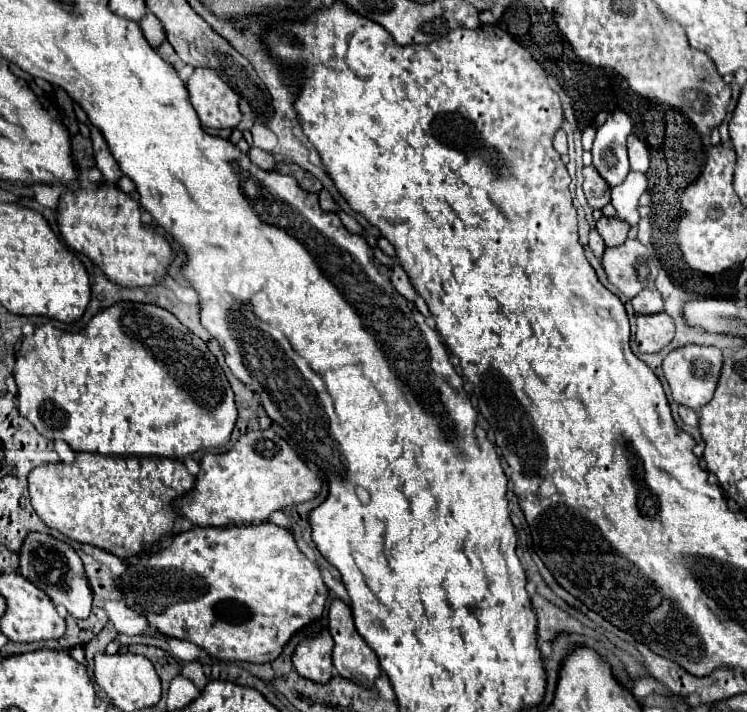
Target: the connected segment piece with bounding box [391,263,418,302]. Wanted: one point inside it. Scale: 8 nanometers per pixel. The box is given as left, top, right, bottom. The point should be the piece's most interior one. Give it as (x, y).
(400, 280)

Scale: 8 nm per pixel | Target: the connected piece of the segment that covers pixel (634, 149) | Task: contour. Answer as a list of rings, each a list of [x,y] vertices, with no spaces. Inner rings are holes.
[[[634,133],[628,137],[628,157],[630,157],[630,169],[646,173],[650,167],[650,151],[648,145],[636,137]]]

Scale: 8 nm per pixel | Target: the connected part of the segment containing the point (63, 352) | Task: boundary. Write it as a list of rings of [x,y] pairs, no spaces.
[[[118,301],[112,307],[100,309],[86,329],[80,333],[62,331],[58,327],[52,327],[48,323],[38,325],[34,329],[34,335],[22,337],[18,349],[16,349],[16,365],[14,365],[14,381],[18,387],[18,411],[22,417],[26,417],[38,433],[42,433],[48,439],[62,439],[66,441],[74,451],[90,451],[90,453],[102,453],[102,455],[160,455],[160,457],[172,457],[172,459],[184,459],[186,455],[192,455],[196,451],[204,451],[208,447],[222,447],[228,443],[230,433],[236,423],[236,405],[234,405],[234,393],[230,389],[230,383],[218,365],[216,357],[208,351],[206,343],[194,335],[186,325],[178,321],[176,315],[170,311],[158,307],[158,305],[146,305],[146,303],[132,303],[132,301]]]

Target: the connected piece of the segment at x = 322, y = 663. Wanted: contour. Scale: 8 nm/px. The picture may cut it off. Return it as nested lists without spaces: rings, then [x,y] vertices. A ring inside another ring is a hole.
[[[328,629],[306,635],[298,643],[292,655],[292,663],[296,671],[310,681],[326,683],[332,677],[332,661],[330,661],[332,647],[334,643],[332,643]]]

